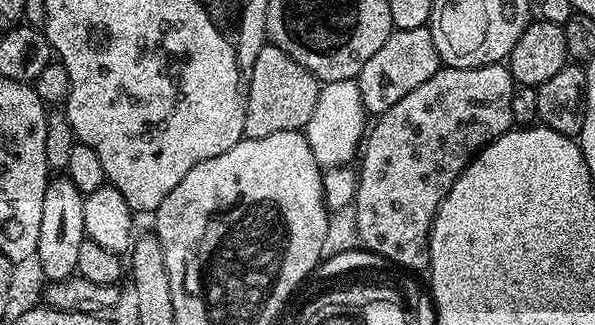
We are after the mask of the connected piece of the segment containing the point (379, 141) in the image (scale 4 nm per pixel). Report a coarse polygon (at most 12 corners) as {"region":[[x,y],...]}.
{"region":[[439,70],[369,125],[365,251],[429,265],[438,207],[515,127],[514,88]]}

